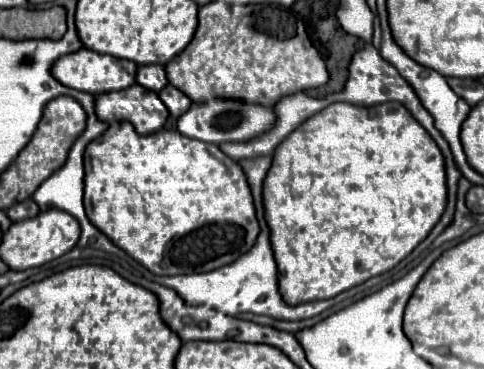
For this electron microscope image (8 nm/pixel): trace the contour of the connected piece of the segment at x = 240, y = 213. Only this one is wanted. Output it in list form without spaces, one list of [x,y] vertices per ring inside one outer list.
[[[113,122],[109,124],[107,132],[103,132],[103,136],[99,136],[97,140],[93,140],[87,148],[85,148],[85,212],[89,216],[89,220],[103,232],[107,234],[119,248],[123,248],[131,258],[135,258],[137,262],[141,262],[149,272],[157,274],[157,276],[175,276],[175,274],[195,274],[195,272],[211,272],[217,270],[221,266],[227,266],[231,262],[235,262],[239,256],[247,254],[261,228],[259,228],[259,220],[255,214],[255,204],[253,204],[253,196],[251,196],[251,188],[247,182],[247,176],[243,172],[243,168],[231,160],[229,156],[225,156],[219,146],[215,144],[203,144],[199,140],[191,140],[187,136],[183,136],[177,130],[159,130],[147,136],[139,136],[135,132],[135,128],[129,122]]]

